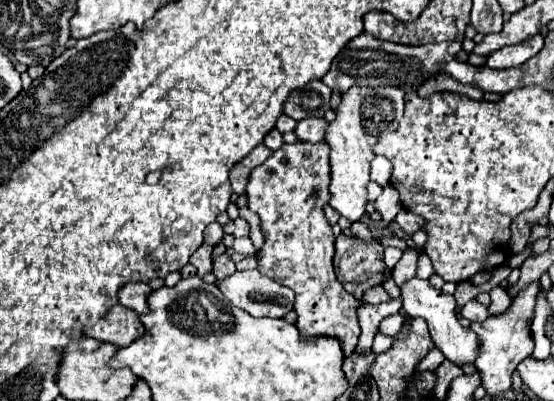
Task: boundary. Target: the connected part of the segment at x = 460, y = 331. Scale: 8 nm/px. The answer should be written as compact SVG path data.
M417 277L408 280L406 284L402 284L400 290L402 290L402 306L404 306L406 314L410 314L412 318L424 318L428 322L432 342L442 350L442 354L448 360L452 360L458 366L476 362L478 350L480 350L480 340L478 340L476 332L472 332L470 328L464 328L458 322L456 312L454 312L454 308L456 308L454 296L448 296L442 290L436 290L434 286L430 286L428 280L420 280Z

